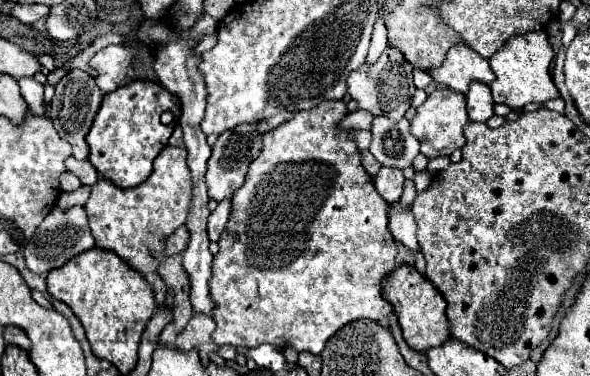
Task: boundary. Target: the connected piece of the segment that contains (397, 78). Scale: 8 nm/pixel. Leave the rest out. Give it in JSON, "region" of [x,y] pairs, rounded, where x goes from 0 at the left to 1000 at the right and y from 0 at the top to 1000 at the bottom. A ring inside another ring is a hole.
{"region":[[[658,122],[654,138],[647,138],[647,149],[641,154],[641,165],[634,165],[634,170],[617,165],[617,176],[610,176],[610,186],[600,186],[597,197],[590,197],[590,213],[586,213],[590,250],[607,277],[610,293],[620,293],[627,303],[647,303],[664,319],[678,319],[685,309],[685,298],[695,287],[695,266],[705,239],[705,229],[698,218],[698,186],[702,181],[685,154],[685,144],[678,144],[678,133],[671,133],[671,122]]]}

